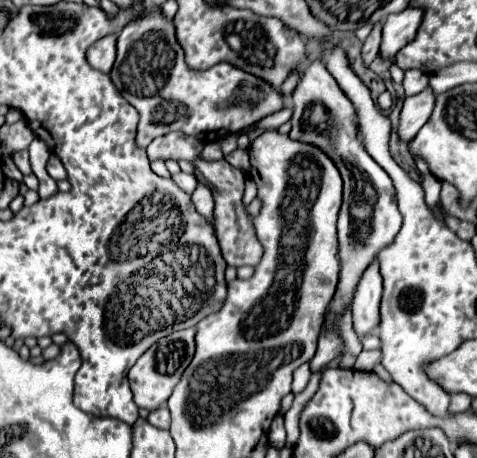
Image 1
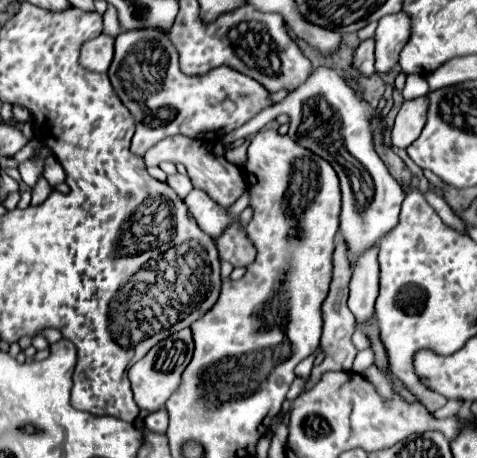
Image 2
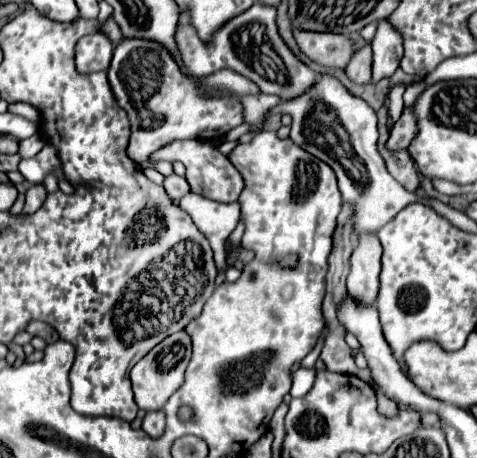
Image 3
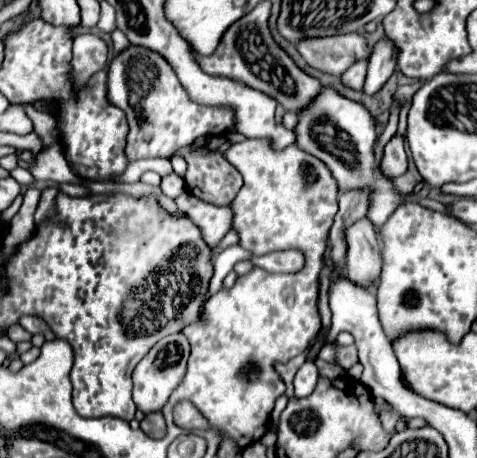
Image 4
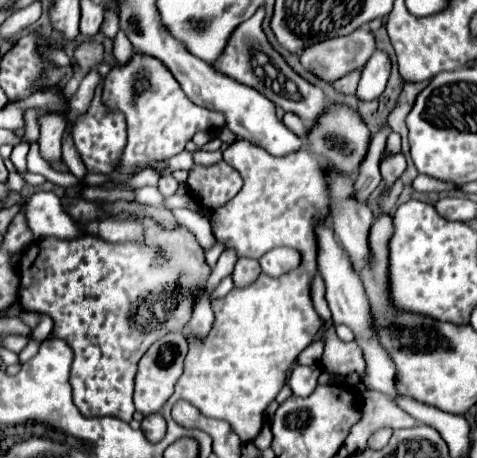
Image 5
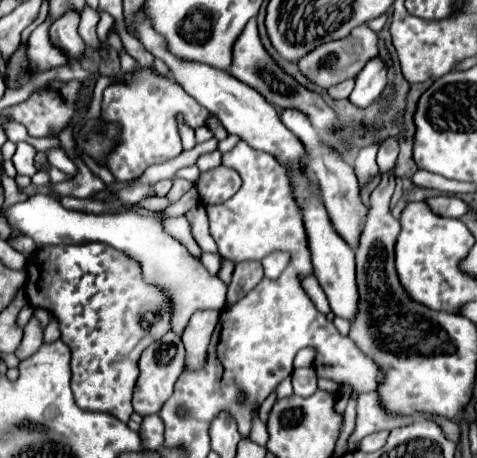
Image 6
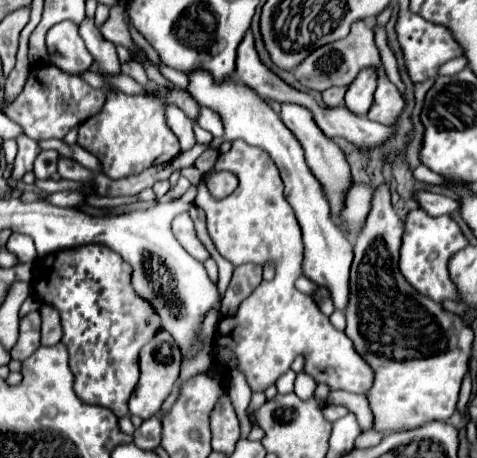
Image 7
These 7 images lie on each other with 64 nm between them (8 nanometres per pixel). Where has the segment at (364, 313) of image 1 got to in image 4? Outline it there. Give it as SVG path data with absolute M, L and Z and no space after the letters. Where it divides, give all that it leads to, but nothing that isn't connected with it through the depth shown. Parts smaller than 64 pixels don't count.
M362 218L346 230L346 240L348 280L352 280L354 284L364 284L364 288L376 292L382 268L382 246L376 228Z

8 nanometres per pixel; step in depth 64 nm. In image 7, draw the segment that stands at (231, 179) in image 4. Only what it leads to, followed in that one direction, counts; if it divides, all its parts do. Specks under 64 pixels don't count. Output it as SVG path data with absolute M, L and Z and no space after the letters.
M212 172L208 178L206 178L206 188L208 192L214 196L214 198L226 198L230 196L236 188L238 188L238 178L232 174L232 172Z

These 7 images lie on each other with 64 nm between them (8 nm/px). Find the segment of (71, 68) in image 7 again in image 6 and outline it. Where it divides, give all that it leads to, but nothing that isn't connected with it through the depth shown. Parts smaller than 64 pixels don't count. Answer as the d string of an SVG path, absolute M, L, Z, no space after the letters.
M68 8L50 26L52 44L64 50L70 56L70 62L74 62L78 56L84 54L84 42L80 40L80 34L78 34L78 20L80 20L80 14L74 8Z

